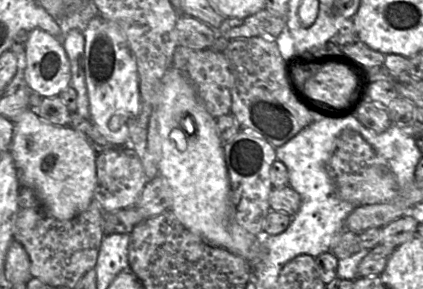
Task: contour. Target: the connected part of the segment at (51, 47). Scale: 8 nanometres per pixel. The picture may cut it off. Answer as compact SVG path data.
M35 28L28 33L25 52L29 88L43 98L60 96L71 83L71 65L61 39Z

